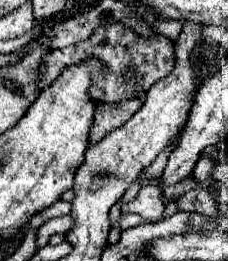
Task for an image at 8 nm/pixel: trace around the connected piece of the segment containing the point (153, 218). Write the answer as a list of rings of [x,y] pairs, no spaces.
[[[142,186],[136,200],[122,206],[122,212],[138,214],[146,222],[158,222],[162,220],[162,214],[166,210],[166,202],[162,200],[162,194],[154,186]]]

